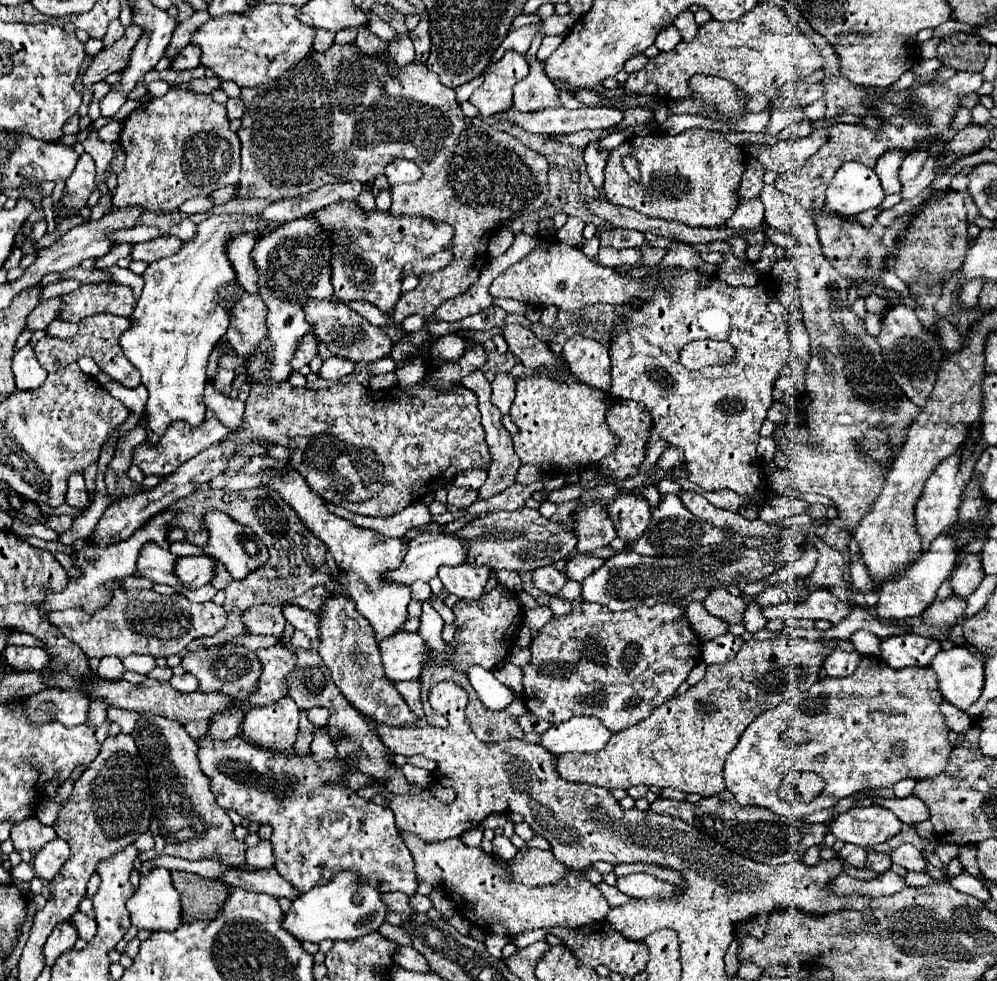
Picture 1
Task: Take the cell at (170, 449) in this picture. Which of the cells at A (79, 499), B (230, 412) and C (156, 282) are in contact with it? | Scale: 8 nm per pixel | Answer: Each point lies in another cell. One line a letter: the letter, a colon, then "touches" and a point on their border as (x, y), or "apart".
A: apart
B: touches (223, 423)
C: touches (167, 429)

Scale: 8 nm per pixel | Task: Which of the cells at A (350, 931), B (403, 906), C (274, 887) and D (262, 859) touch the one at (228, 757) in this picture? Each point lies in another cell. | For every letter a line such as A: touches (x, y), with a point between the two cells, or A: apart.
A: touches (346, 869)
B: touches (397, 891)
C: touches (287, 880)
D: touches (272, 853)

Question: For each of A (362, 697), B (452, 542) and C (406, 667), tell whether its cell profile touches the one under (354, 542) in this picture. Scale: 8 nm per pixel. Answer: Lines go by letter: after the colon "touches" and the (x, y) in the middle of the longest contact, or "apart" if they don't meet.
A: touches (361, 614)
B: touches (396, 568)
C: touches (390, 637)

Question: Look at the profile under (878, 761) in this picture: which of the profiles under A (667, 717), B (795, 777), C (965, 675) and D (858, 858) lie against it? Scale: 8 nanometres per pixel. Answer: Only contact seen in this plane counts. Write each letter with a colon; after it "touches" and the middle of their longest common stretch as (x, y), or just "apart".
A: touches (753, 720)
B: touches (799, 770)
C: touches (937, 682)
D: apart

